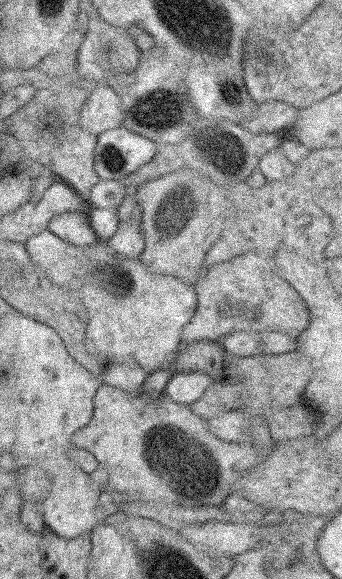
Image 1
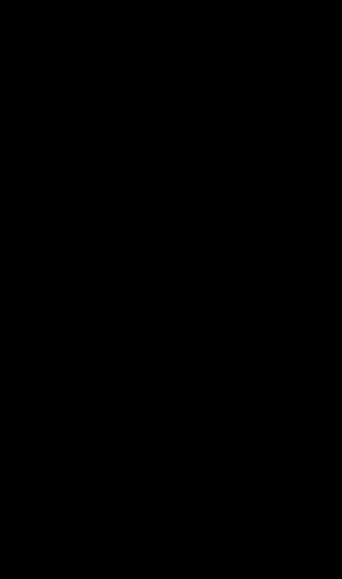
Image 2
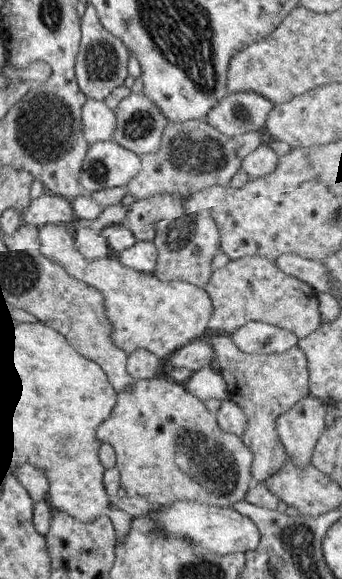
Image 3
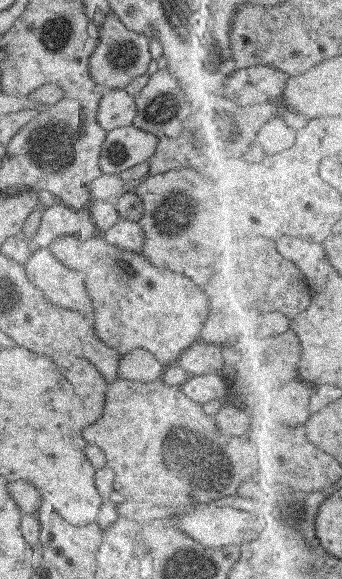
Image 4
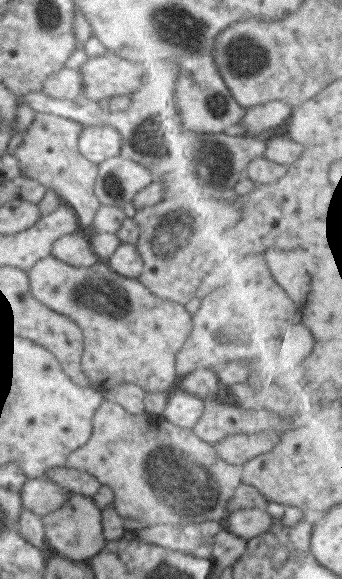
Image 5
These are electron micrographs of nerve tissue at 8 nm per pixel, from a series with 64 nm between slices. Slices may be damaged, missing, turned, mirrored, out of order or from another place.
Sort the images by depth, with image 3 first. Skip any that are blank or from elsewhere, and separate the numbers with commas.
3, 4, 1, 5

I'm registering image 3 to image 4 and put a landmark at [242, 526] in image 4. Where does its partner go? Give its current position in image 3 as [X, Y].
[246, 532]

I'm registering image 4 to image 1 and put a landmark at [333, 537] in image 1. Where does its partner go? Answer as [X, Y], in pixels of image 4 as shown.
[326, 515]

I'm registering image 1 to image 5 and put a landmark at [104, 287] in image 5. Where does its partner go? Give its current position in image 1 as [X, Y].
[105, 266]

